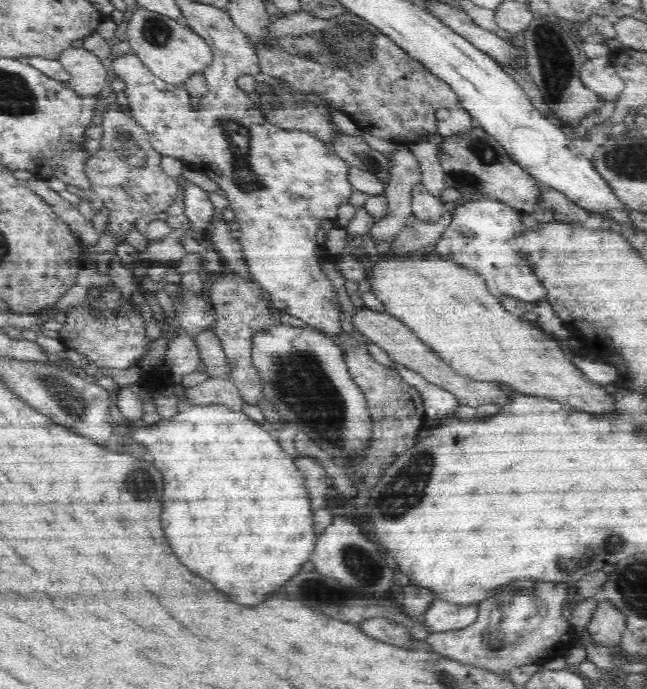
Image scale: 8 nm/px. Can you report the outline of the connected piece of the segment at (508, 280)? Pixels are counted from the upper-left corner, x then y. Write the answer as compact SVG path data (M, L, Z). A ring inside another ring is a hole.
M487 196L477 197L453 211L450 225L436 242L435 252L442 259L474 270L487 285L490 295L496 298L518 298L520 302L531 306L542 300L547 301L546 288L542 282L538 282L538 278L534 278L530 266L526 266L522 260L516 261L514 253L510 253L514 234L522 234L522 230L526 230L526 226L505 202Z

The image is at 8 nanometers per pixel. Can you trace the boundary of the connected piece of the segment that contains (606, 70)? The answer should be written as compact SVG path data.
M608 55L588 59L581 69L581 81L586 88L593 90L604 102L616 105L619 94L624 90L625 82L616 75L610 65Z

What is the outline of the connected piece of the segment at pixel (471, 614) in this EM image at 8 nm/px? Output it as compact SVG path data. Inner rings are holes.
M434 600L422 617L425 629L430 632L460 630L478 618L478 604L464 606Z

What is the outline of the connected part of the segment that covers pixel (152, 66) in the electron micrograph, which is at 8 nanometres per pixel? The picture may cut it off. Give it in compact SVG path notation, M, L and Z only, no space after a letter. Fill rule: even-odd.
M144 7L129 15L126 46L138 55L150 73L170 84L185 84L190 76L202 75L212 65L212 49L186 24Z

